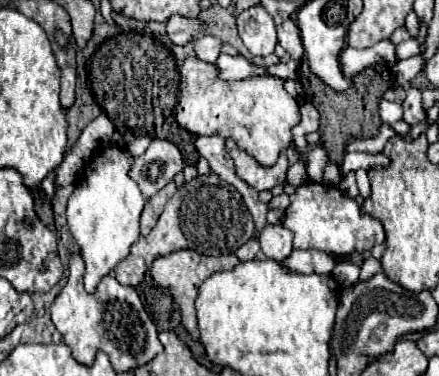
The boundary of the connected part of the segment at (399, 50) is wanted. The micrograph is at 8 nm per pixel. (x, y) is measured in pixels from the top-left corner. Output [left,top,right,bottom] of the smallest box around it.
[396,38,420,60]

